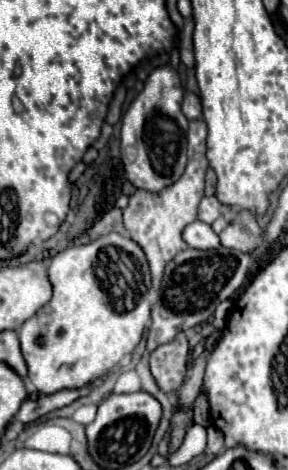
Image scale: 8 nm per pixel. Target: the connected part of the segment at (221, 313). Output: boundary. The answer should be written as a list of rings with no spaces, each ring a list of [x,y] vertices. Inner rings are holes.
[[[224,300],[224,302],[220,302],[220,306],[216,308],[216,312],[214,312],[214,322],[212,322],[212,324],[214,324],[218,330],[222,330],[222,328],[226,326],[226,318],[228,318],[230,306],[232,306],[232,302],[230,302],[230,300]]]

